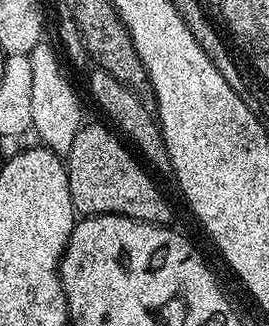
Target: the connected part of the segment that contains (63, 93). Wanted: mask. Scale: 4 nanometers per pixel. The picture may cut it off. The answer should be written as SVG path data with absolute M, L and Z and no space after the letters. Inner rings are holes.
M41 42L34 46L34 50L28 53L30 58L30 71L32 73L32 119L31 131L43 147L49 148L57 154L67 154L70 146L74 146L74 138L78 130L85 123L86 117L80 109L80 96L72 85L70 77L64 73L65 65L61 57L51 48L47 42Z

